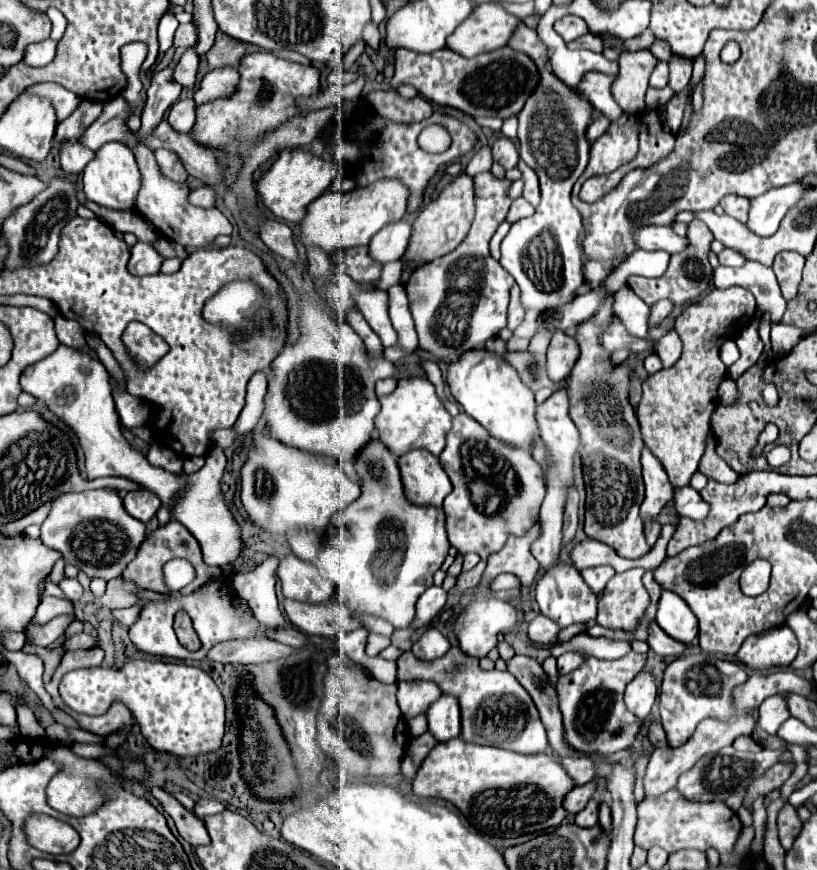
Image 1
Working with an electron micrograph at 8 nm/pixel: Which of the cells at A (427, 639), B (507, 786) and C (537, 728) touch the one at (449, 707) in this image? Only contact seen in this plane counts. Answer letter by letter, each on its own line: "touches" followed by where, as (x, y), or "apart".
A: apart
B: touches (448, 740)
C: touches (458, 708)

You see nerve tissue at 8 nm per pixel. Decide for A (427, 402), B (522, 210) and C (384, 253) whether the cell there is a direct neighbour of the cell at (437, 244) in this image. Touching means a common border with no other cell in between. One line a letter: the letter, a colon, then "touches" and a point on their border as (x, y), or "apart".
A: apart
B: apart
C: touches (408, 241)

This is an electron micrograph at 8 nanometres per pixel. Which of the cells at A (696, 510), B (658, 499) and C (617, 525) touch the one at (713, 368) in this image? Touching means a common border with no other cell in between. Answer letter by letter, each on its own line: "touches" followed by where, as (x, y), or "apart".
A: touches (681, 486)
B: touches (662, 465)
C: touches (639, 427)

